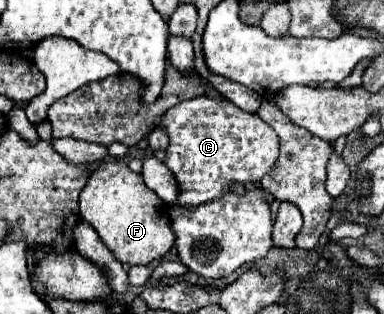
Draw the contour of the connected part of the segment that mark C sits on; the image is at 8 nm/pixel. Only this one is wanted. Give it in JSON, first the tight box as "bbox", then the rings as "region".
{"bbox":[160,97,278,209],"region":[[[196,97],[174,105],[162,115],[160,127],[166,127],[170,145],[164,165],[178,181],[180,195],[170,207],[192,209],[220,199],[236,183],[254,183],[274,167],[278,159],[278,135],[256,113],[246,113],[228,100]]]}

